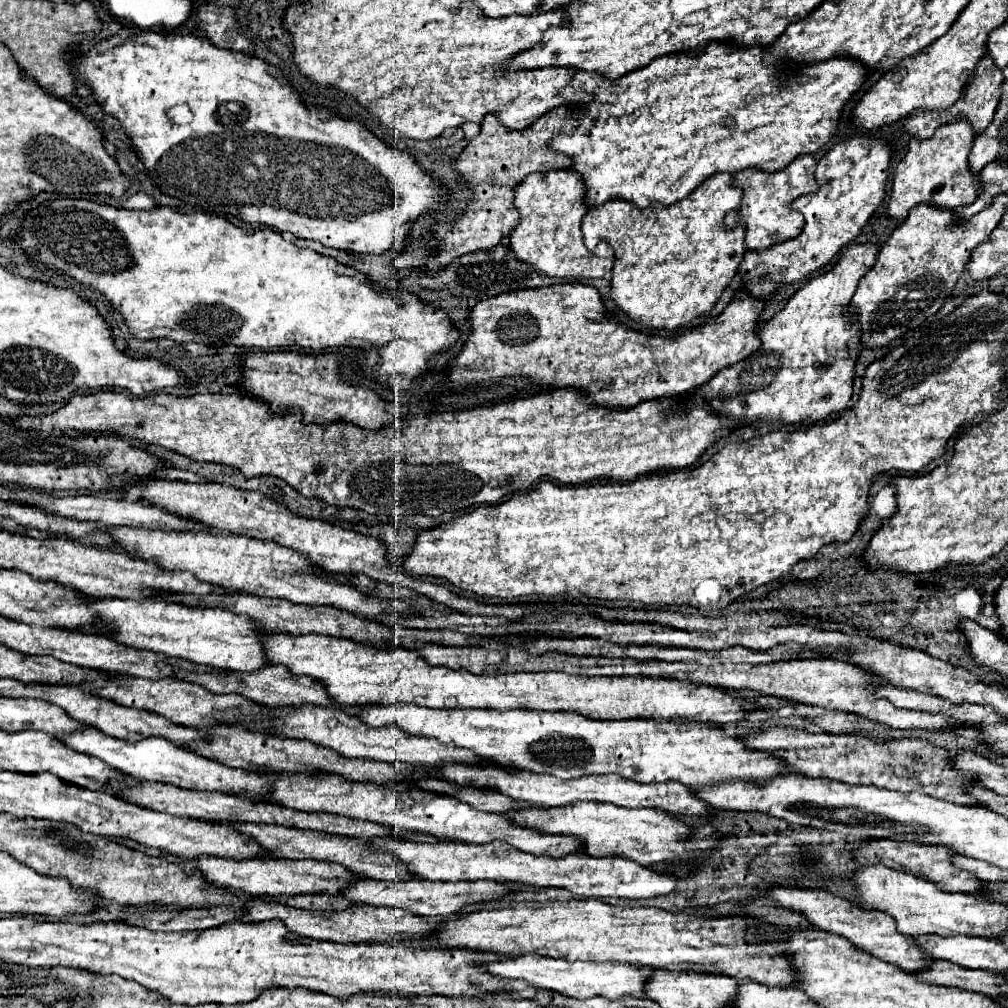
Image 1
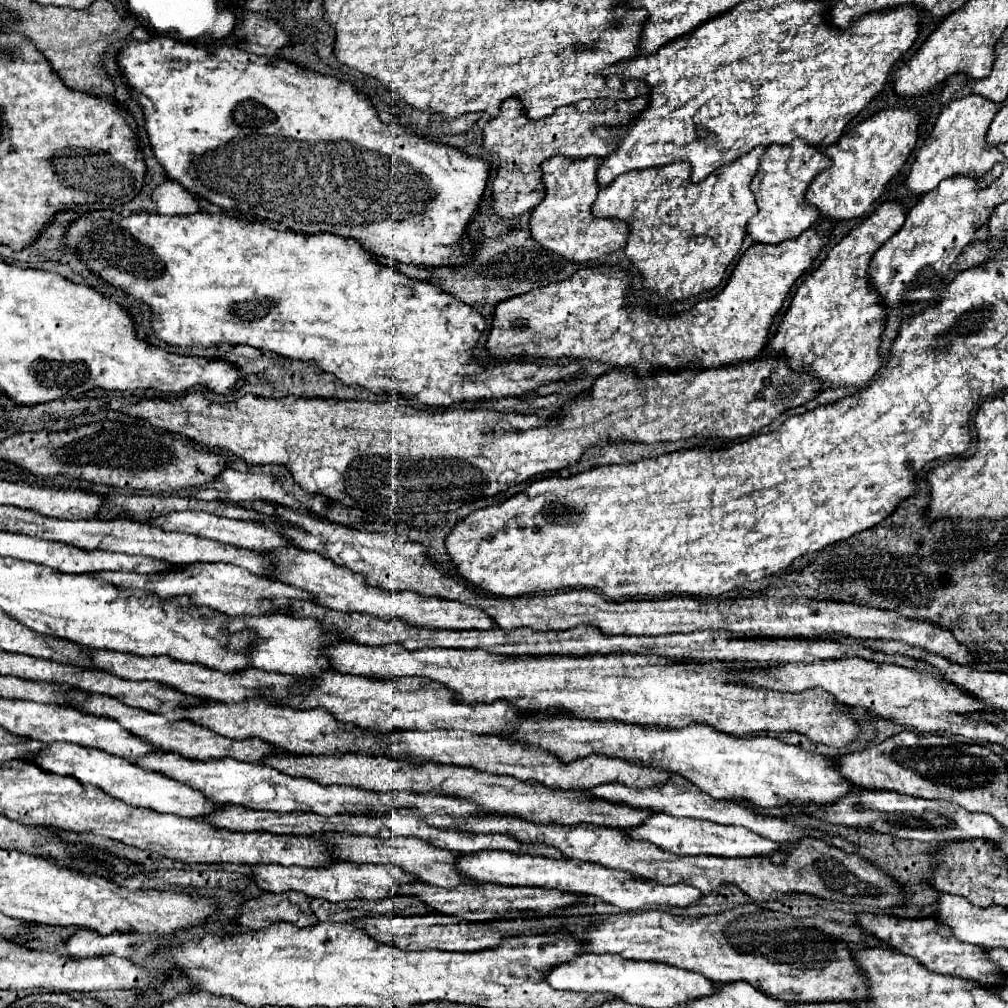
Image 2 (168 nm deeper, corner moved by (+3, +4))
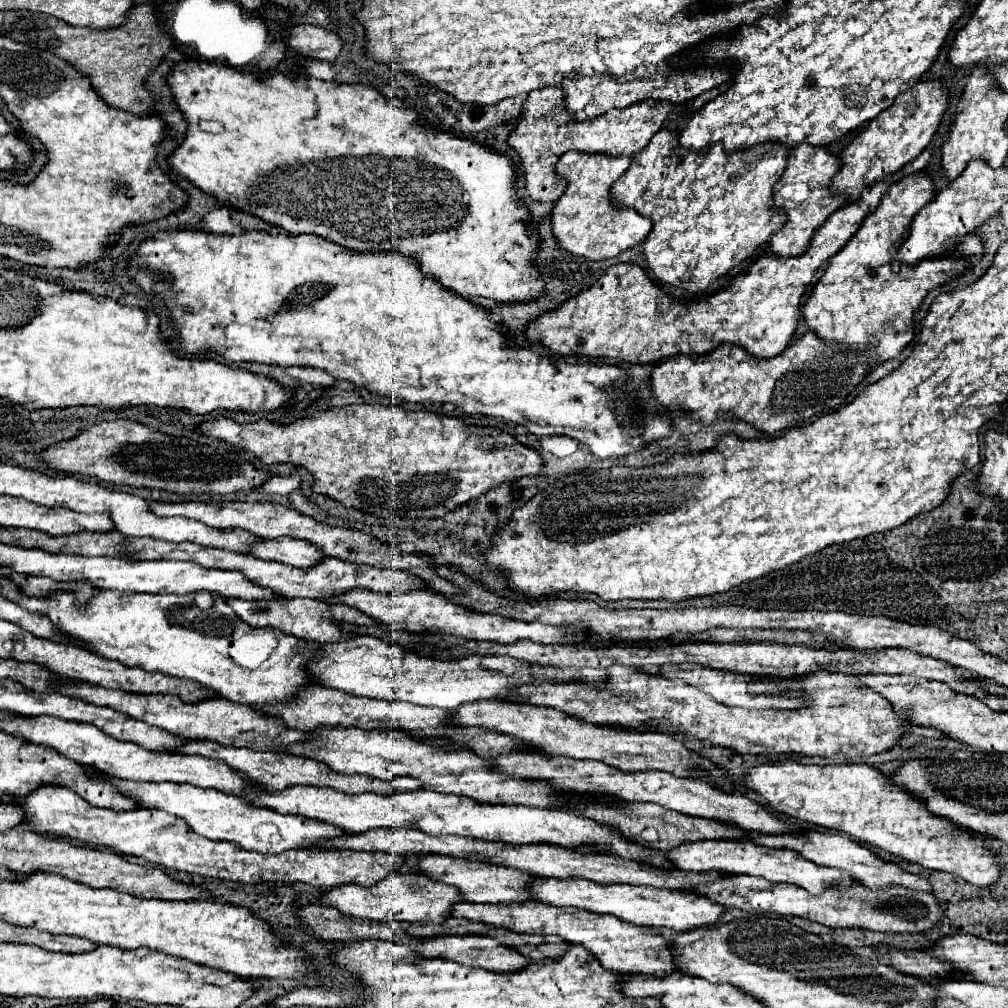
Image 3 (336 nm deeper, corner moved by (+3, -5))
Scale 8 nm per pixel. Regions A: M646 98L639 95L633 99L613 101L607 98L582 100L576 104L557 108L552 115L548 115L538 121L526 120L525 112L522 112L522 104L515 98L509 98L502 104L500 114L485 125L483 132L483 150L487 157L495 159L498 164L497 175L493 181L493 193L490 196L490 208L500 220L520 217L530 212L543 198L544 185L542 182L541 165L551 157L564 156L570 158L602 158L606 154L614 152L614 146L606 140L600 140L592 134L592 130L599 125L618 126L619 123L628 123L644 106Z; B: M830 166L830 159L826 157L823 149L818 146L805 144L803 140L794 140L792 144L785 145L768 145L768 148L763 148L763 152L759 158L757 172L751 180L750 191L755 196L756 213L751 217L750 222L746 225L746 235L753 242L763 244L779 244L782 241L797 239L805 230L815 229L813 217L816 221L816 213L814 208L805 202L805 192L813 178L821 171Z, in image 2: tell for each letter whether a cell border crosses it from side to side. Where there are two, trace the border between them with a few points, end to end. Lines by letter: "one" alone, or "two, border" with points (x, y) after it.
A: one
B: one

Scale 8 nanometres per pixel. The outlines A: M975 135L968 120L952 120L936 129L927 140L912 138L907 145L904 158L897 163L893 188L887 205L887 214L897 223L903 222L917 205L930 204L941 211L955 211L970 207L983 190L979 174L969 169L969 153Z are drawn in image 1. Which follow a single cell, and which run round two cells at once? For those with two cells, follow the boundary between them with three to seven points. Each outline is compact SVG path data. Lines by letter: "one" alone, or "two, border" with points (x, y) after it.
A: one

